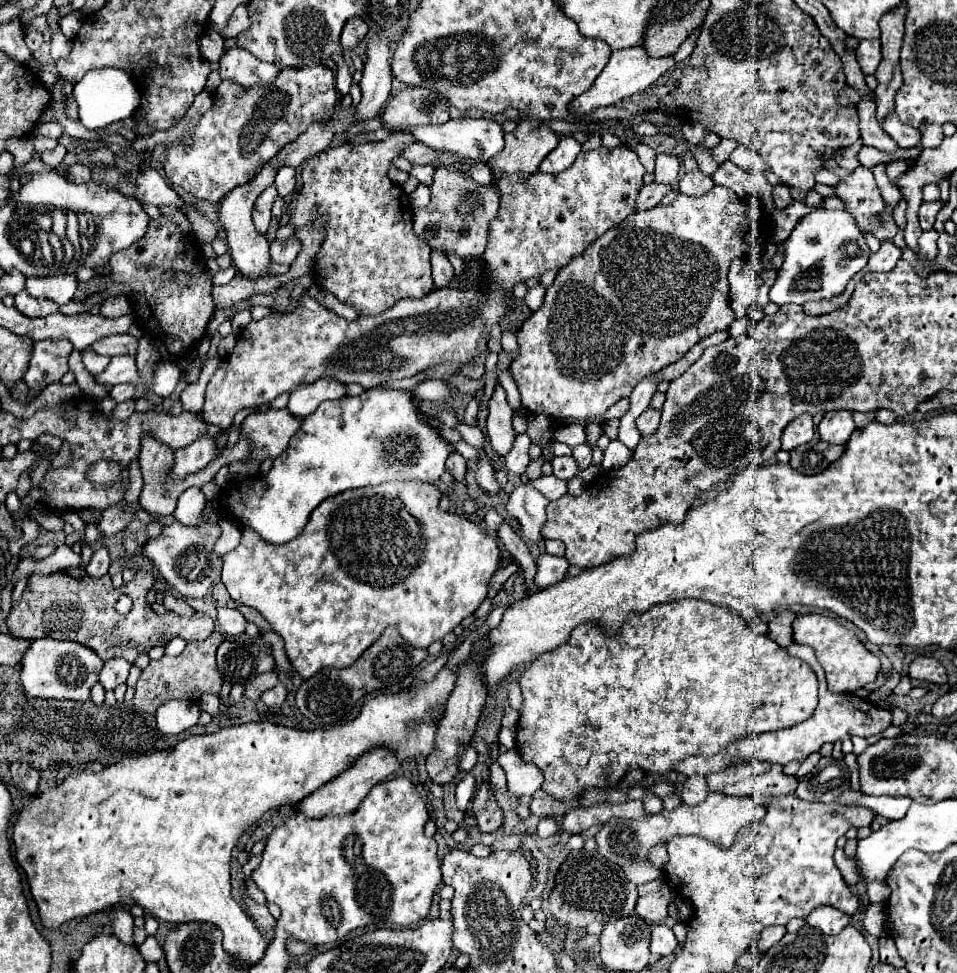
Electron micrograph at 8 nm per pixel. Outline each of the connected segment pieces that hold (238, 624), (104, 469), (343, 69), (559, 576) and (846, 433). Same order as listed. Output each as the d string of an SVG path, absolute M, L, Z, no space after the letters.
M227 607L217 608L217 626L223 634L229 634L229 636L237 636L245 630L245 618L237 612L237 610L231 610Z
M99 460L89 466L87 478L93 480L95 484L113 484L113 482L121 482L121 472L123 468L117 462Z
M341 64L339 70L337 70L337 90L339 90L339 94L341 96L349 94L351 84L353 84L353 78L351 78L351 74L347 70L347 64Z
M539 554L537 558L537 576L535 584L543 590L551 584L557 584L565 578L565 572L569 568L569 562L561 556L551 556L551 554Z
M837 410L837 412L825 414L819 424L821 440L825 440L829 444L845 444L849 440L849 436L853 434L853 430L855 430L853 414L847 410Z

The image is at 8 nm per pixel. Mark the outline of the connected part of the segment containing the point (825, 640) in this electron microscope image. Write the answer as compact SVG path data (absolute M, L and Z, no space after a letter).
M807 614L807 616L797 616L793 622L793 638L799 644L807 644L815 650L819 664L825 670L827 678L827 688L831 692L847 692L855 694L859 688L867 686L877 678L879 672L879 658L871 654L859 640L857 636L835 622L833 618L819 616L819 614Z

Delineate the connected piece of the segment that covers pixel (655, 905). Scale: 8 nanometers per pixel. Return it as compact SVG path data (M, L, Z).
M667 892L667 894L647 894L647 896L639 896L637 900L637 914L649 922L649 924L659 924L667 918L667 906L669 902L673 902L675 892Z

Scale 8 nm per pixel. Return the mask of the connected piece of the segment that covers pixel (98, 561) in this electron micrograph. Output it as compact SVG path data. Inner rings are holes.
M99 548L93 552L89 564L85 566L85 572L91 576L91 578L99 578L103 574L107 574L109 570L109 554L107 554L107 548Z

